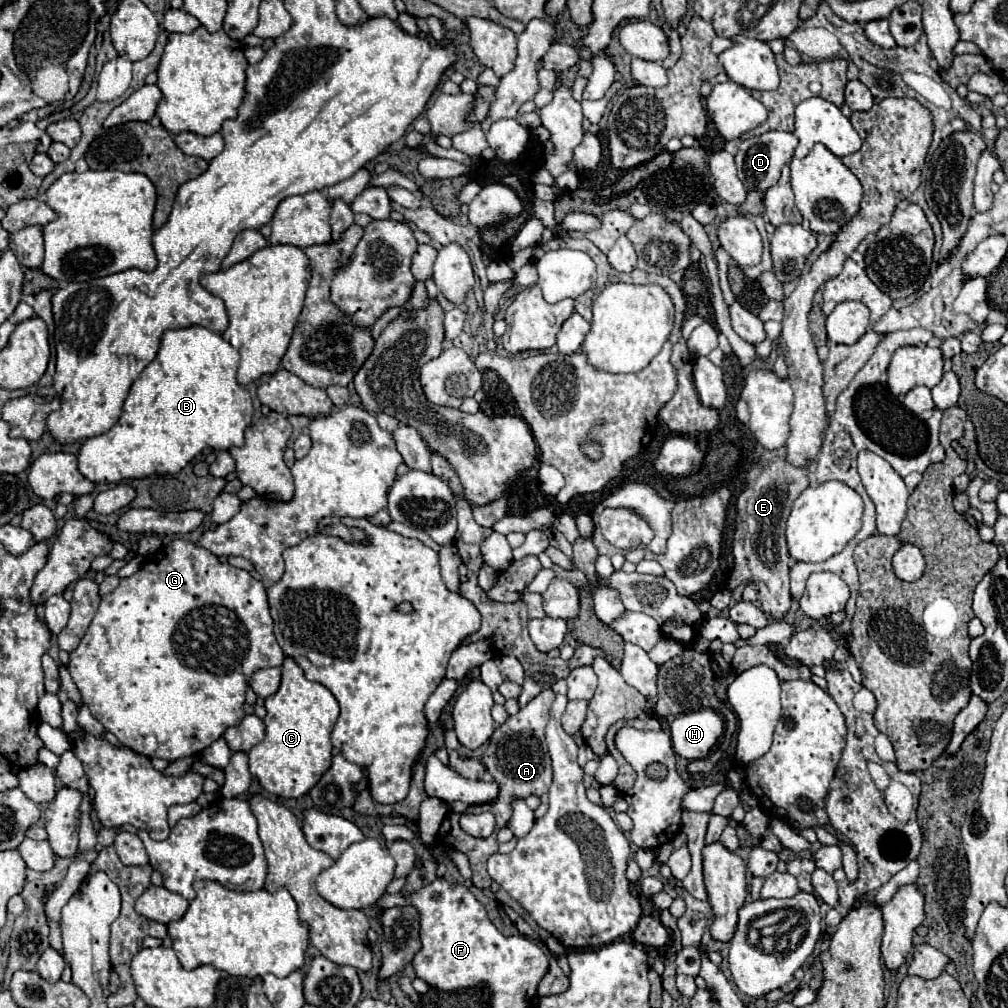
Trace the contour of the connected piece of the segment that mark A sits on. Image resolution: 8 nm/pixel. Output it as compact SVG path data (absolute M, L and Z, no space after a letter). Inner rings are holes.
M551 688L543 690L539 696L535 696L525 708L521 708L515 716L507 718L507 726L511 732L503 732L503 724L495 728L489 748L483 756L483 764L493 774L493 780L499 786L499 796L495 802L469 806L469 812L491 812L497 818L497 830L507 826L511 818L511 800L513 796L543 796L549 792L549 786L553 782L553 770L551 770L551 758L545 744L545 724L549 720L549 708L555 700L555 692Z

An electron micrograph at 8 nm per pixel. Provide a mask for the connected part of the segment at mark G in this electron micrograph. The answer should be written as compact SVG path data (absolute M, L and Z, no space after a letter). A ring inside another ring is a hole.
M173 540L153 560L149 560L137 574L123 578L111 594L105 594L101 598L99 610L97 610L91 626L87 628L79 646L69 654L67 670L73 678L73 682L77 684L83 702L89 706L91 714L103 724L103 728L107 732L113 732L123 746L127 746L147 758L179 760L179 758L201 754L207 746L211 746L211 742L219 740L227 728L237 726L245 716L243 704L245 704L245 692L249 688L251 676L261 668L281 666L283 658L285 658L285 654L273 636L273 620L269 614L267 592L265 592L263 584L259 580L255 580L247 570L221 562L209 550L199 548L189 540Z

